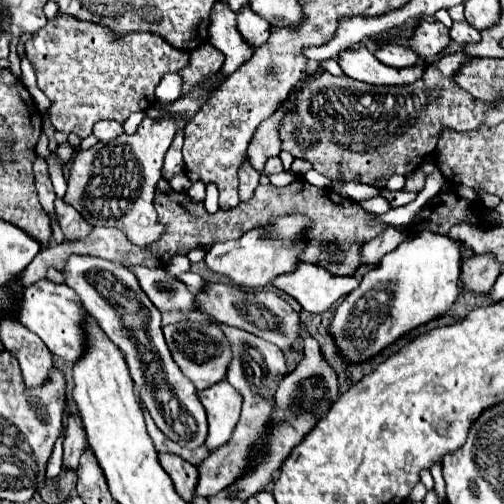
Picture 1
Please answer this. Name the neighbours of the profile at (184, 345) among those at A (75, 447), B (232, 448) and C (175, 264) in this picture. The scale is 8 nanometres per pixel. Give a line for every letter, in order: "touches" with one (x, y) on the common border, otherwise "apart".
A: apart
B: touches (230, 349)
C: apart

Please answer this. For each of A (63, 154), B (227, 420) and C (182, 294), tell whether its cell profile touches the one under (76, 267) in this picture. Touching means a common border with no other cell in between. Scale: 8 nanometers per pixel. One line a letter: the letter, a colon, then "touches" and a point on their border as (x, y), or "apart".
A: apart
B: touches (205, 414)
C: touches (144, 291)

